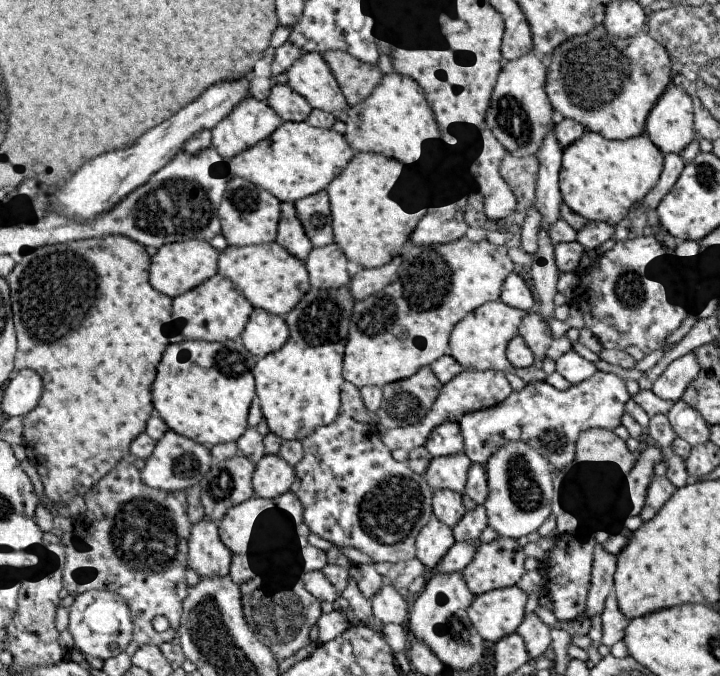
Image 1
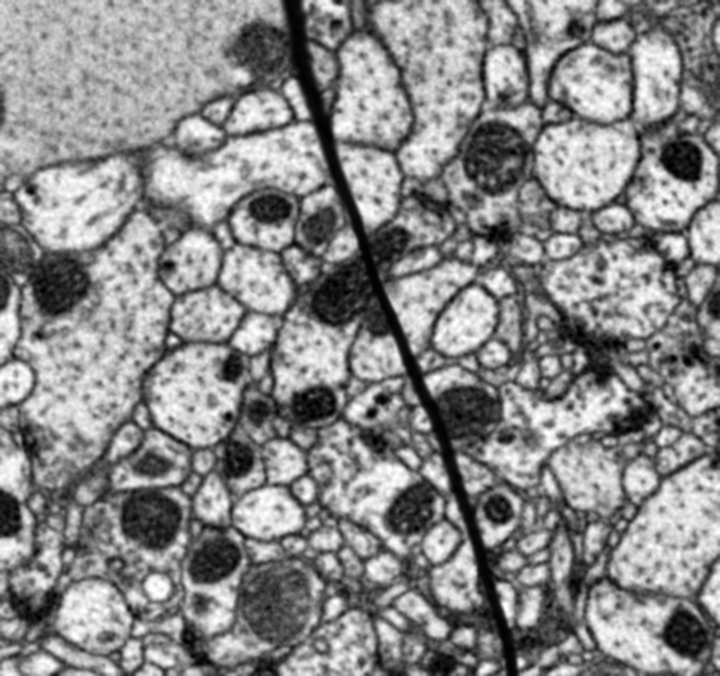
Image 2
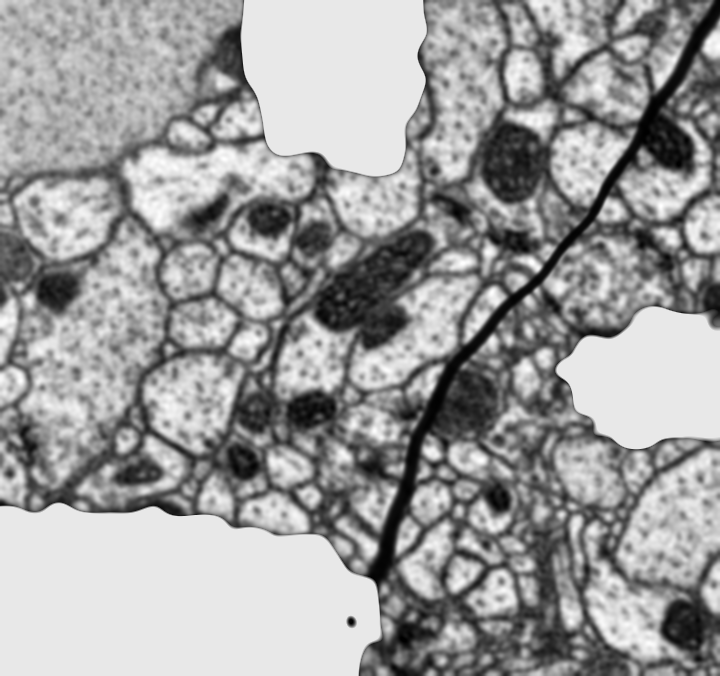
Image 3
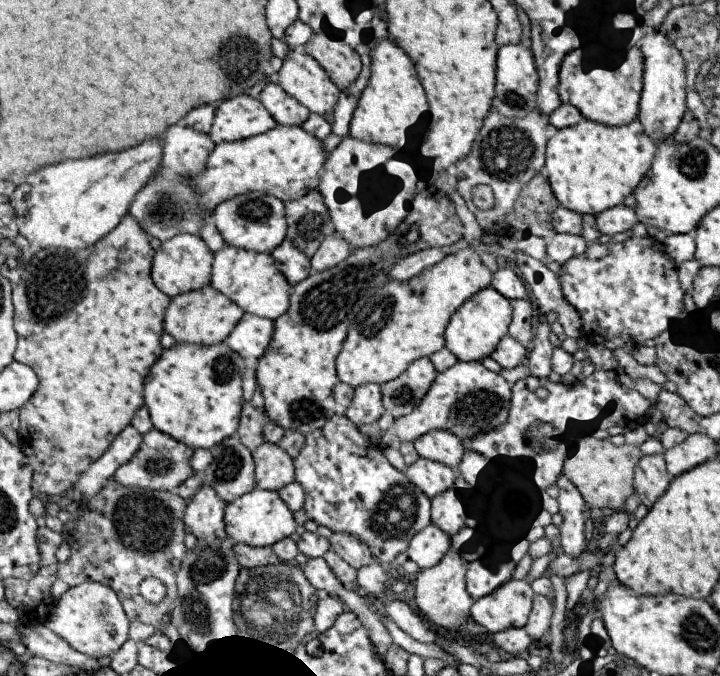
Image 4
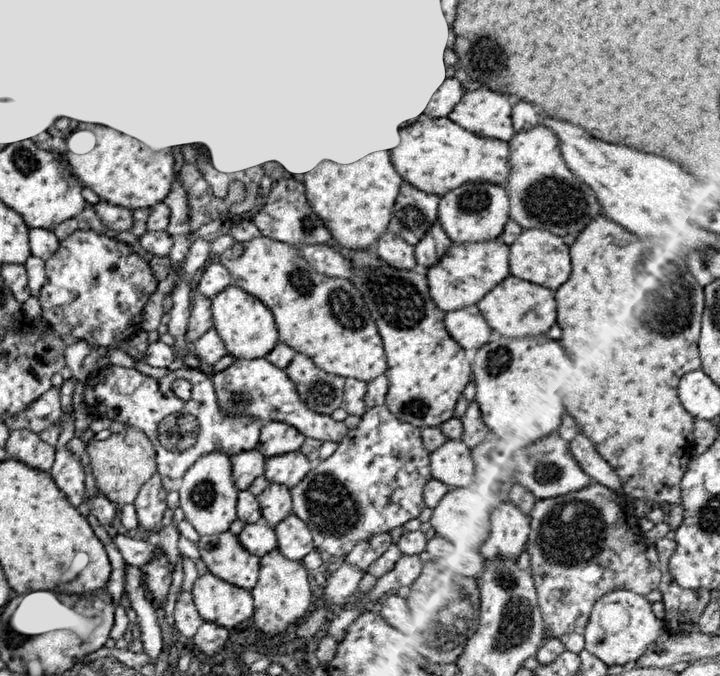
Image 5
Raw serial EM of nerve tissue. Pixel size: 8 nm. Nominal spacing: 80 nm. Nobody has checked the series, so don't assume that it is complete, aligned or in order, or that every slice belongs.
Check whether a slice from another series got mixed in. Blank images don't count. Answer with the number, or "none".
none

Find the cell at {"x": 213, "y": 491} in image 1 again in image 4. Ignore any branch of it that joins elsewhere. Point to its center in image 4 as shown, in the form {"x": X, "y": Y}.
{"x": 233, "y": 473}

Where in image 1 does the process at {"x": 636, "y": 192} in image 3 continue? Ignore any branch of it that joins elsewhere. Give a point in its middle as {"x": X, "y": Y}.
{"x": 705, "y": 197}

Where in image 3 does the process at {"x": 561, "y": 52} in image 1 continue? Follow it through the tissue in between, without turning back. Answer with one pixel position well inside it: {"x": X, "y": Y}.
{"x": 616, "y": 93}

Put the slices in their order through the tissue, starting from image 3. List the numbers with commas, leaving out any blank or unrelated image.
3, 2, 4, 5, 1

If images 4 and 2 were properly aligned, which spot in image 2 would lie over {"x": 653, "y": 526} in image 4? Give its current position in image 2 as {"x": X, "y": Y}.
{"x": 644, "y": 528}

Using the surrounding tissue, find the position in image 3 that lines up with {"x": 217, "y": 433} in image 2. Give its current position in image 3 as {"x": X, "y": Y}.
{"x": 218, "y": 439}

